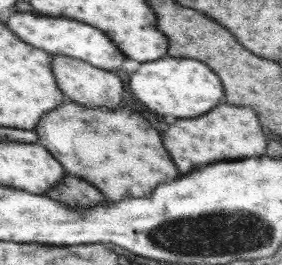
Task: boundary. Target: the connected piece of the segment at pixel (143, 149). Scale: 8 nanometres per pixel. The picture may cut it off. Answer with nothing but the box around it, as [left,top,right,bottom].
[34,98,179,201]

